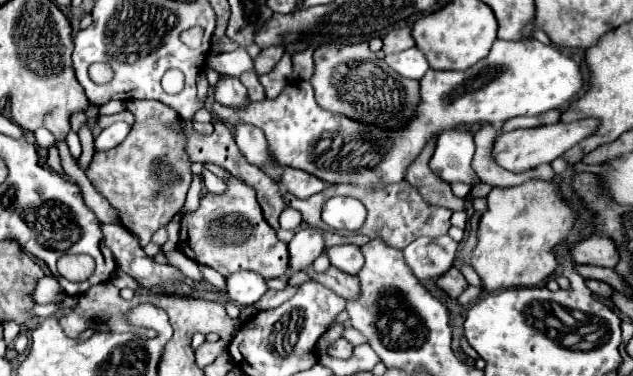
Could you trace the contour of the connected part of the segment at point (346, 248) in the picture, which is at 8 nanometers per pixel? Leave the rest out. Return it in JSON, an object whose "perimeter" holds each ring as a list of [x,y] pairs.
{"perimeter":[[[335,245],[335,247],[327,247],[325,253],[329,257],[329,263],[335,269],[349,273],[349,275],[357,275],[365,263],[357,245]]]}

